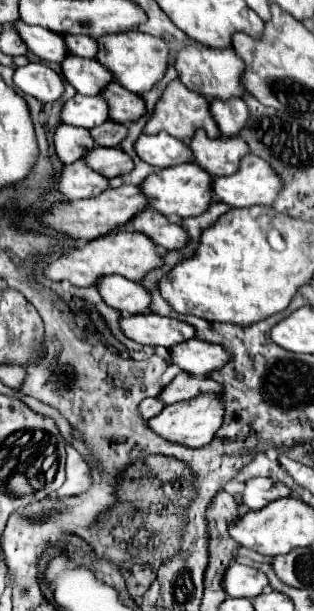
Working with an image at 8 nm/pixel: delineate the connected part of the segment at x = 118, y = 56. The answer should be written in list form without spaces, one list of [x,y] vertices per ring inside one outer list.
[[[124,31],[124,33],[102,35],[96,39],[96,43],[98,43],[96,61],[100,61],[112,73],[116,83],[120,83],[124,89],[132,93],[144,93],[152,89],[152,85],[160,81],[166,71],[168,47],[158,37],[150,37],[148,33],[140,31]]]

